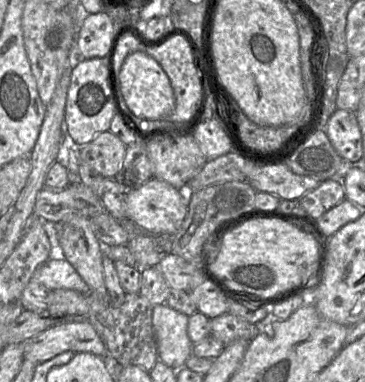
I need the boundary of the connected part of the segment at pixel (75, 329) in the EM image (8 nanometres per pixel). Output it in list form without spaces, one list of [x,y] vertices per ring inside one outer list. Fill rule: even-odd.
[[[89,321],[61,322],[23,343],[24,359],[40,364],[65,352],[106,357],[107,349]]]

